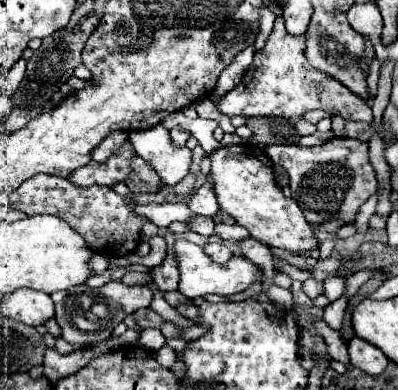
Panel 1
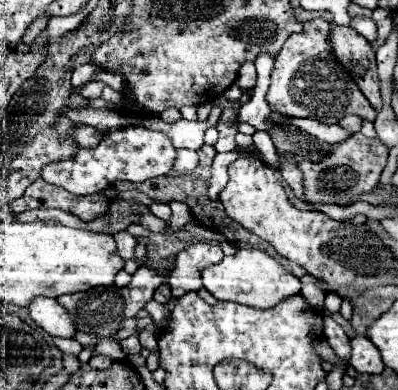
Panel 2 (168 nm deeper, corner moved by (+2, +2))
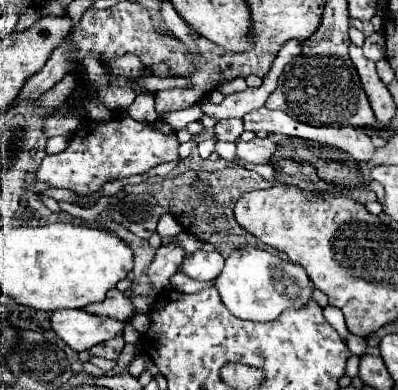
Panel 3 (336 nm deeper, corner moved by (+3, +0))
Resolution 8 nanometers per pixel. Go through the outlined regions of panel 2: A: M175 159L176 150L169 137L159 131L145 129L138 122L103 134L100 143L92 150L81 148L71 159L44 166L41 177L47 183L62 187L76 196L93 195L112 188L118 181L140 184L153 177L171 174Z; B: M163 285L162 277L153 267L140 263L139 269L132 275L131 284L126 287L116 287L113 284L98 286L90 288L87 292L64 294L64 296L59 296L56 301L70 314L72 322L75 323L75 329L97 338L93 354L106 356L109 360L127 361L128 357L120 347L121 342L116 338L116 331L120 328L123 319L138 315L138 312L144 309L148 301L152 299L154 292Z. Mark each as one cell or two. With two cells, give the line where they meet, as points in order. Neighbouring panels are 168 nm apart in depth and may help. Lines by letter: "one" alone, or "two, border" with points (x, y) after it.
A: one
B: one

